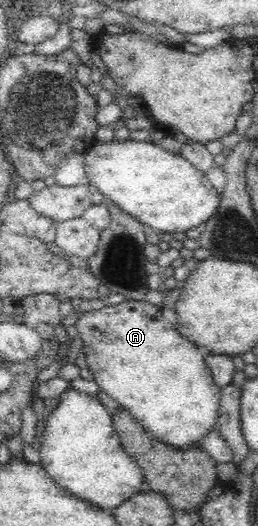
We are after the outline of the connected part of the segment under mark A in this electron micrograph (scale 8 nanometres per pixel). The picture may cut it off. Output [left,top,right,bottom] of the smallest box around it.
[75,300,220,450]

